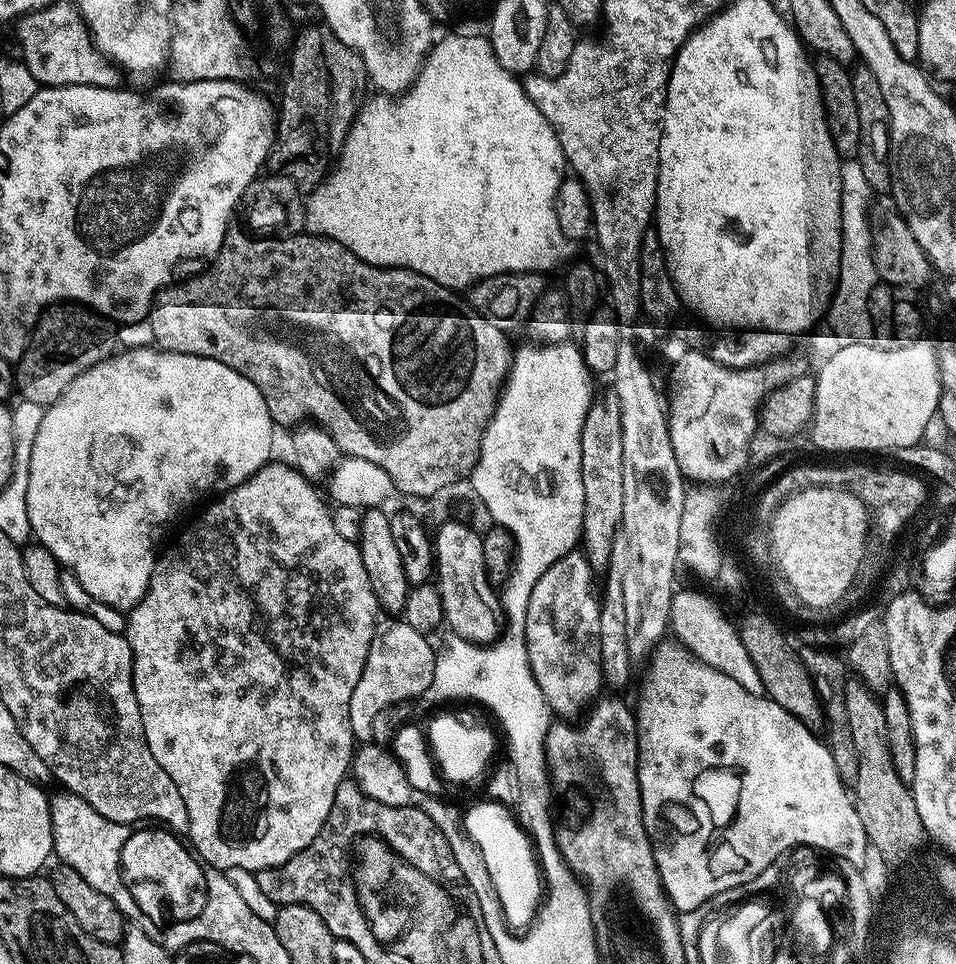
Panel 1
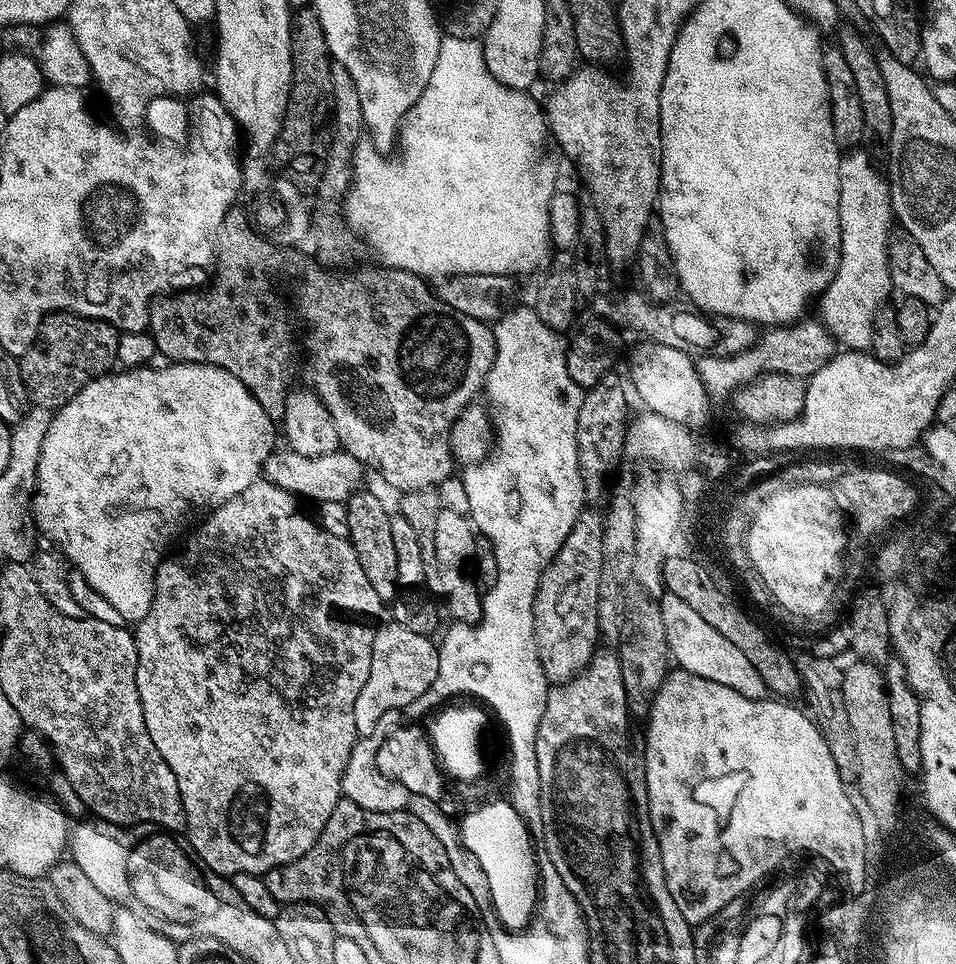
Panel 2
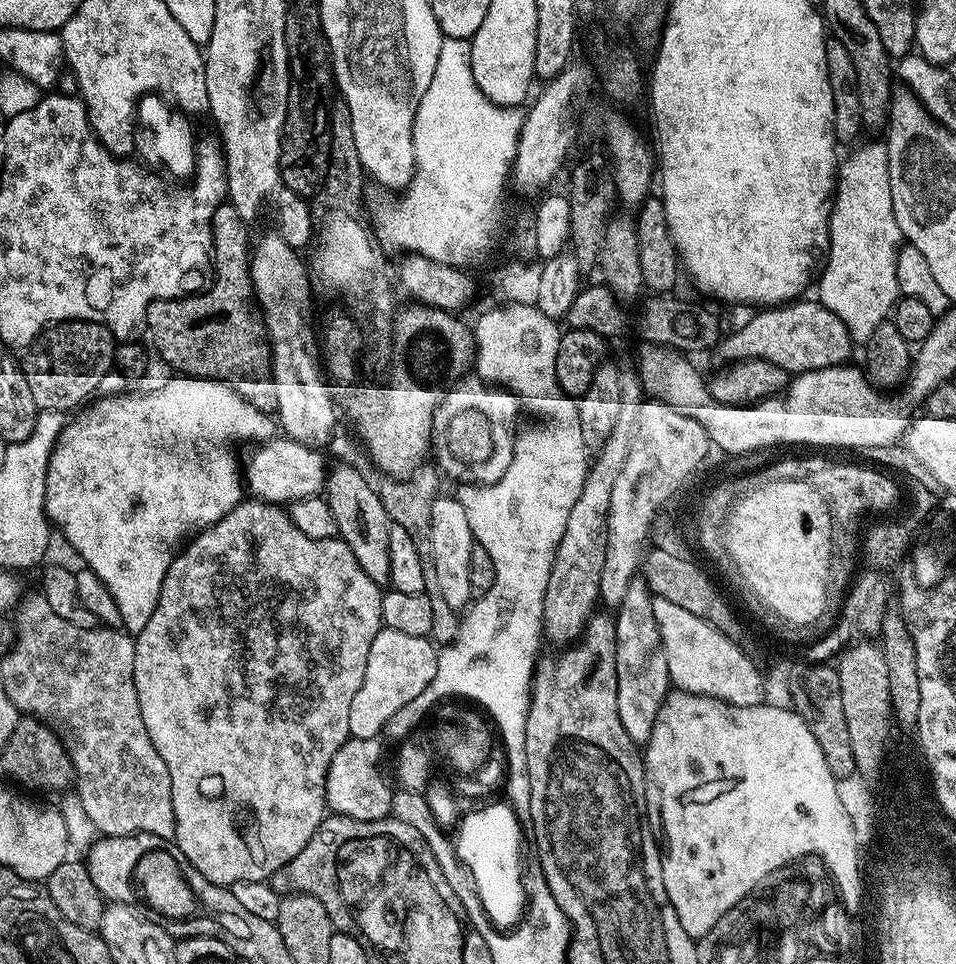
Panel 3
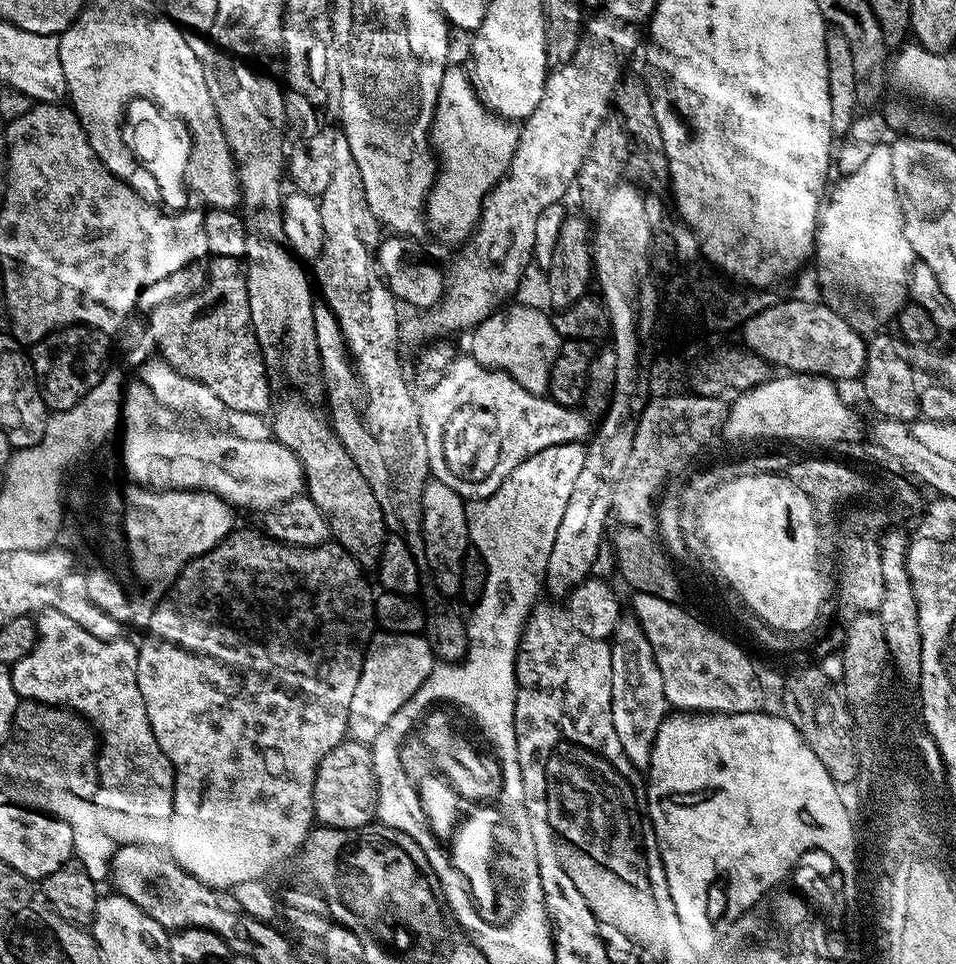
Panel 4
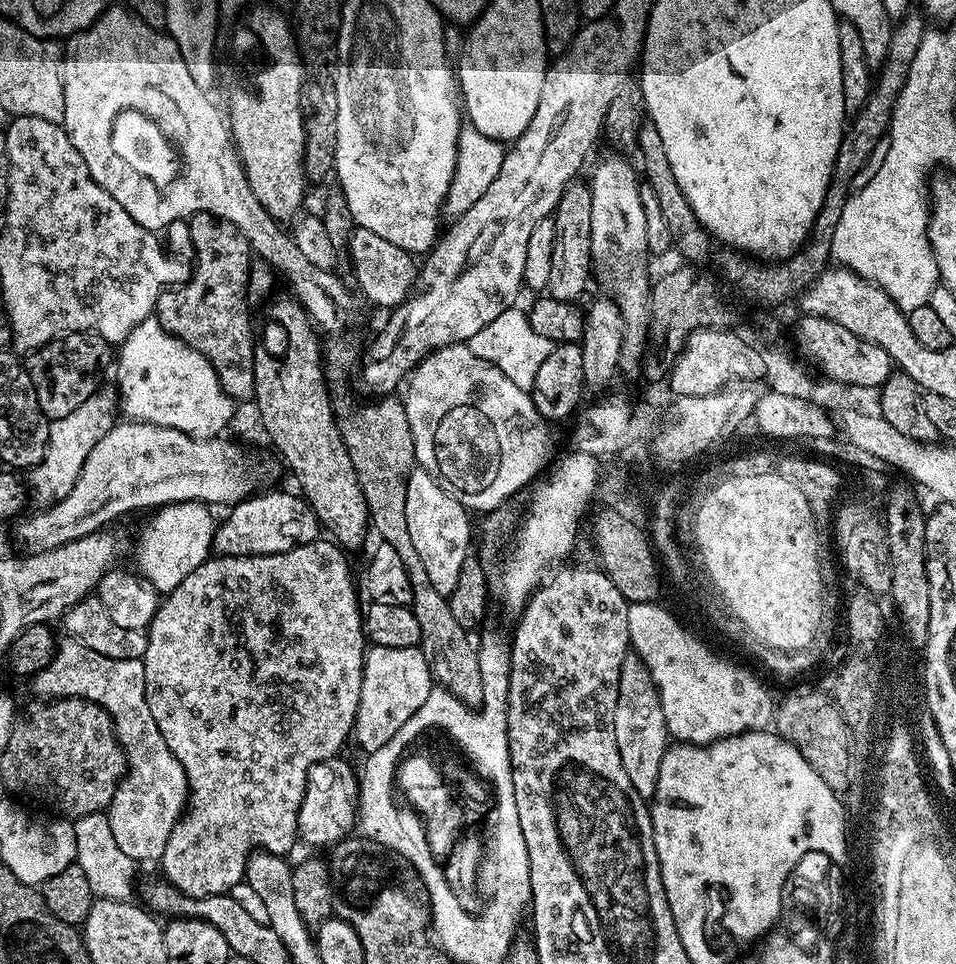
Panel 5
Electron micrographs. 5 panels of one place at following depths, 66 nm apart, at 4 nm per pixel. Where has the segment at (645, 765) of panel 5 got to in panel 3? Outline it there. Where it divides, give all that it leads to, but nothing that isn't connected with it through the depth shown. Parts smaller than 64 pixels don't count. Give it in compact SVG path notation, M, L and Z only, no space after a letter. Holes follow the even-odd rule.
M643 579L629 582L626 598L615 613L616 622L616 677L618 678L618 718L626 734L638 746L648 743L654 730L654 722L664 699L670 691L666 654L654 618L653 595Z

